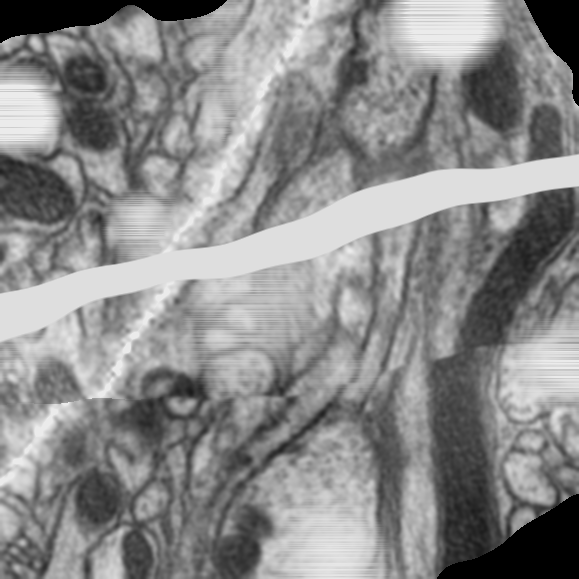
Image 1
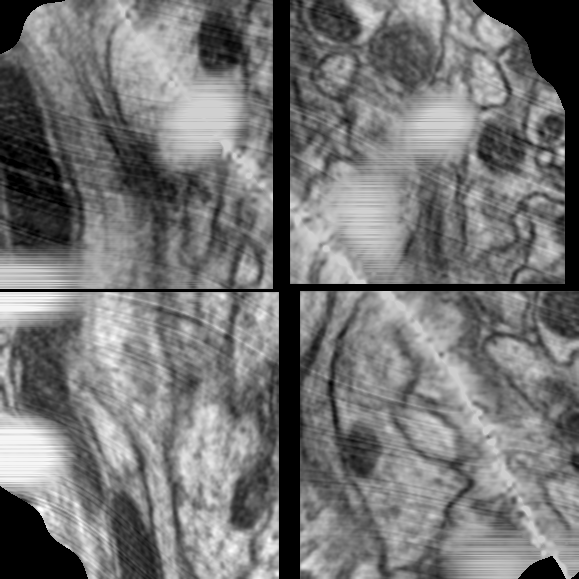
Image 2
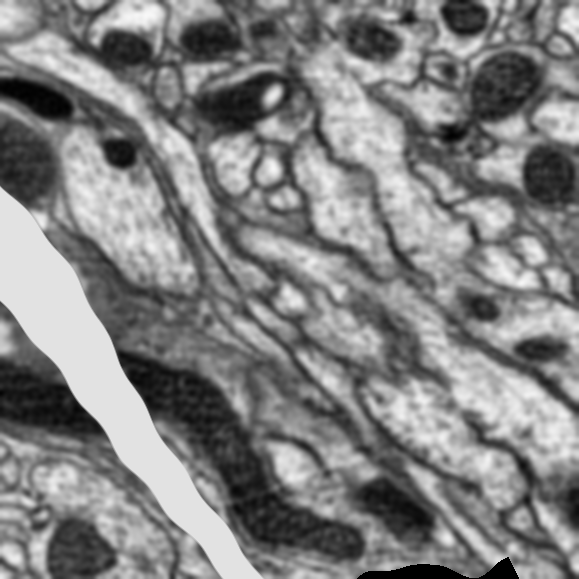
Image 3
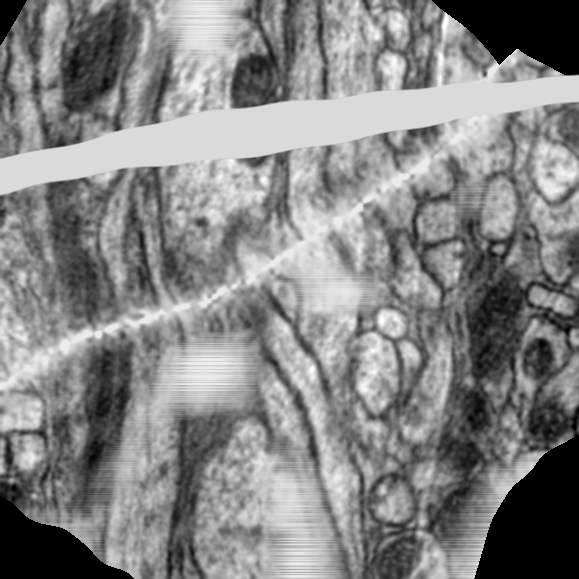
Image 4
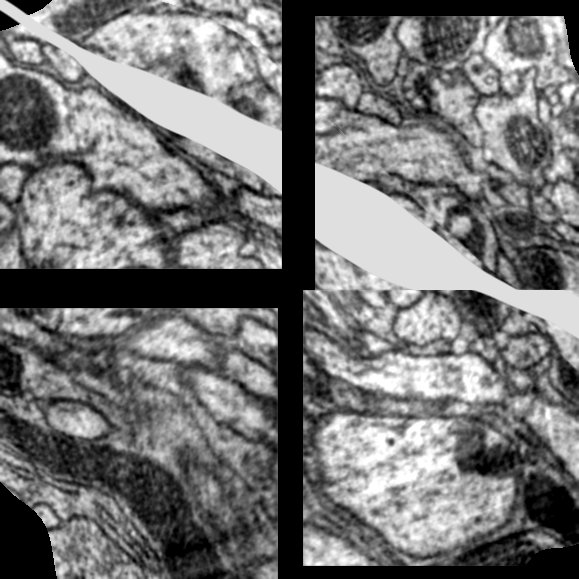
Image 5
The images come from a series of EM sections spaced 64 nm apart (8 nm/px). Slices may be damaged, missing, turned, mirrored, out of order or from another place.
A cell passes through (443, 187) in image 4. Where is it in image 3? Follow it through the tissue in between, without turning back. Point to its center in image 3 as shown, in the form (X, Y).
(535, 257)

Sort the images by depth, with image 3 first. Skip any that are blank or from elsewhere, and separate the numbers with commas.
3, 5, 1, 2, 4

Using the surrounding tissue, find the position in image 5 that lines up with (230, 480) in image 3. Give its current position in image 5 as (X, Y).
(108, 479)

